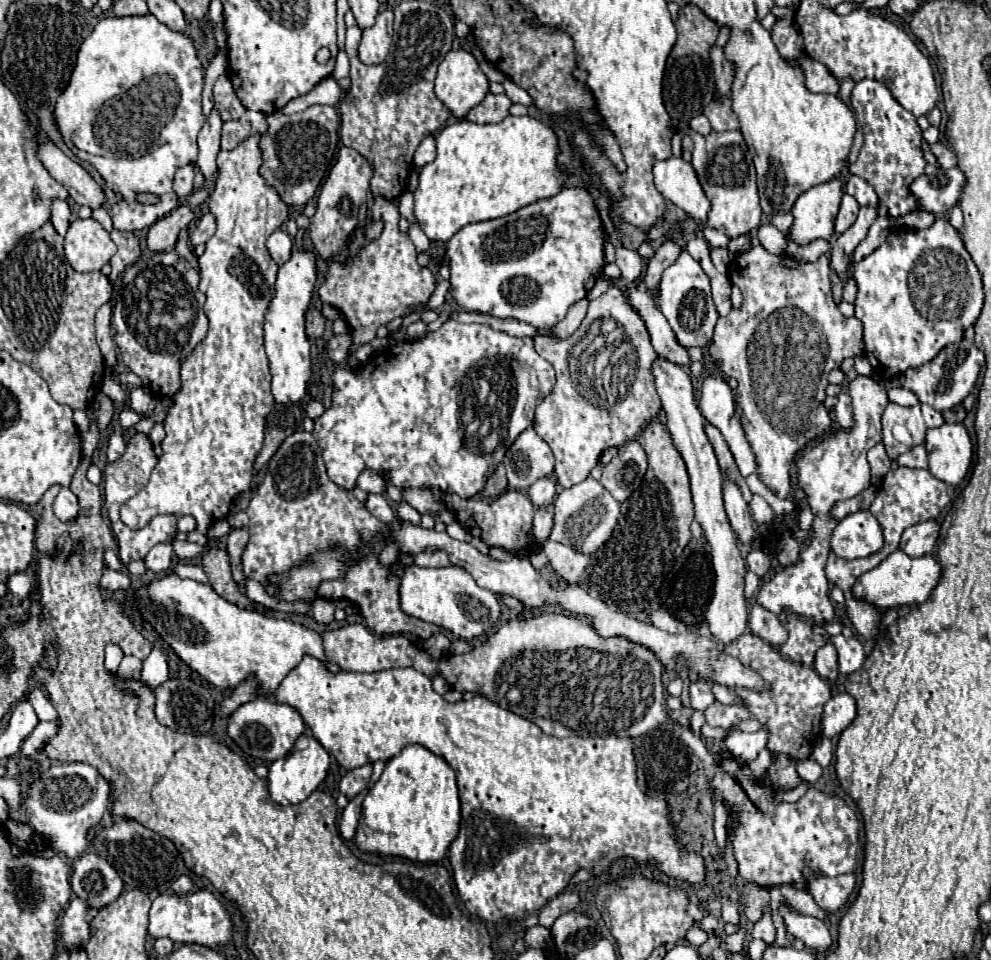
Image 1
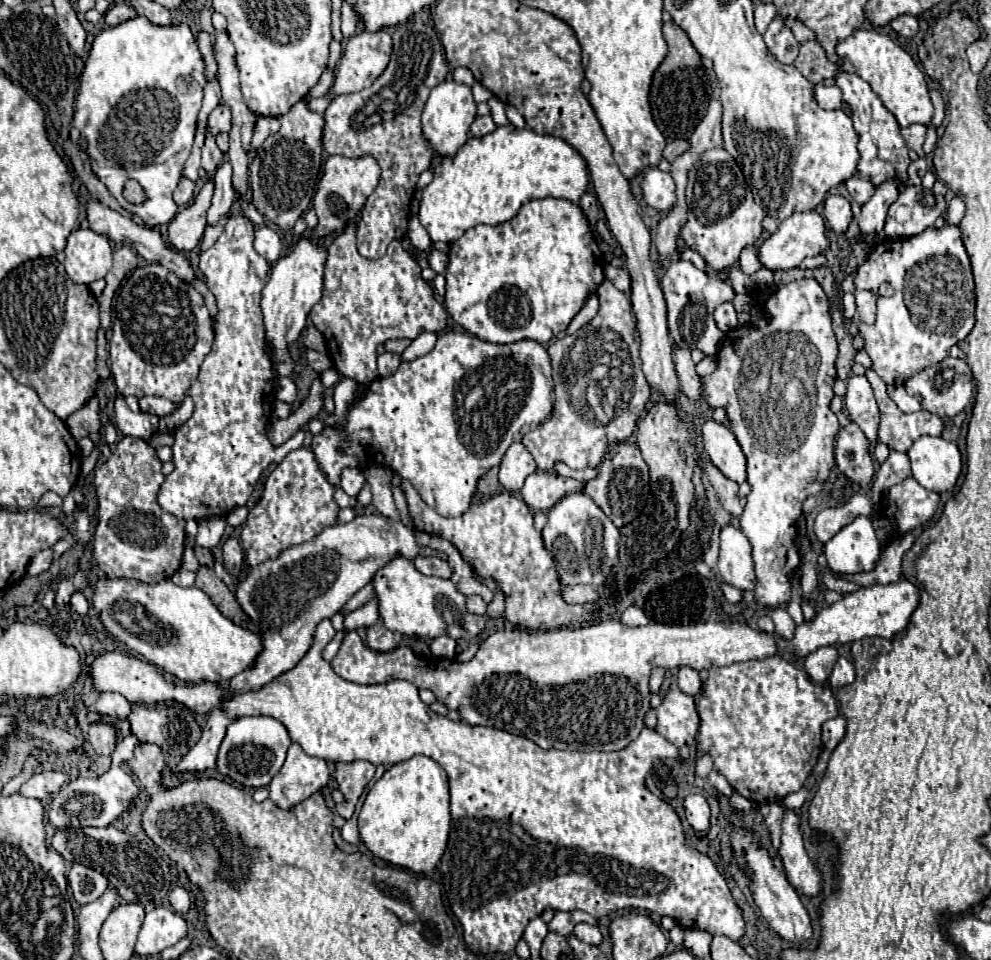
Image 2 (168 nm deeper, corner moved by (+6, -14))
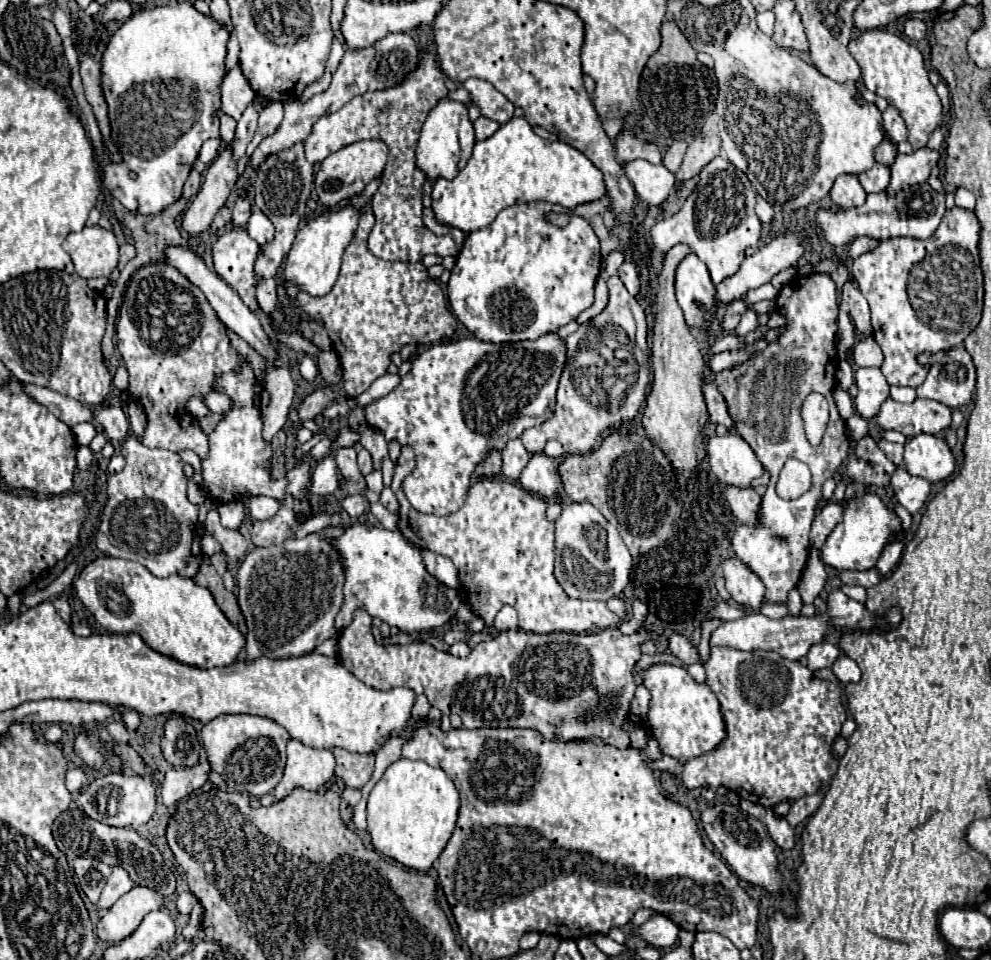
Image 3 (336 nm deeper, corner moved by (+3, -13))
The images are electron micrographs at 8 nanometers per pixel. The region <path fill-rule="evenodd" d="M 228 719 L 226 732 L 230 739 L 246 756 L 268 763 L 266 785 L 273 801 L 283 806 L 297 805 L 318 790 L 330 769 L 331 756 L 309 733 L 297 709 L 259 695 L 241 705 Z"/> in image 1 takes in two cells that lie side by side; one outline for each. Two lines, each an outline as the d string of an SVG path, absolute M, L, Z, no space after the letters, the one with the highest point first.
M258 696L258 698L244 703L228 717L227 733L230 739L246 754L266 763L286 757L297 739L309 733L303 717L297 709L289 705L274 701L272 698Z
M312 734L301 735L286 757L268 763L266 785L271 799L283 806L297 805L305 801L313 791L318 790L319 784L324 781L330 769L330 761L330 753L325 751L321 743L312 737Z

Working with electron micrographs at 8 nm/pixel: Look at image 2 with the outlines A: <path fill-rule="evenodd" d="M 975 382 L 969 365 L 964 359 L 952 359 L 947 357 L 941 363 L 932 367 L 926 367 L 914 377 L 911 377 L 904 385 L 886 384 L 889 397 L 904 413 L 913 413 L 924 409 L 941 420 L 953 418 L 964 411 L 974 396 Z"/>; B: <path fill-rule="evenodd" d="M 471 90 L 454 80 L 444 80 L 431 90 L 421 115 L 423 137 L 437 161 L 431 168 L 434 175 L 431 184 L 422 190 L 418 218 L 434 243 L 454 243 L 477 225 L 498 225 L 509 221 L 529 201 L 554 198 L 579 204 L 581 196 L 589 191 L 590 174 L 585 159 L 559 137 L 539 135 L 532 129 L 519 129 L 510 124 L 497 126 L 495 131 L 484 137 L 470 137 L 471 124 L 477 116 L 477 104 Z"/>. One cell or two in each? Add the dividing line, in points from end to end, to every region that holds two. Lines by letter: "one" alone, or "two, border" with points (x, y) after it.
A: two, border (904, 385), (904, 389), (918, 401), (921, 407)
B: two, border (470, 138), (456, 151), (453, 157), (444, 156), (437, 161)

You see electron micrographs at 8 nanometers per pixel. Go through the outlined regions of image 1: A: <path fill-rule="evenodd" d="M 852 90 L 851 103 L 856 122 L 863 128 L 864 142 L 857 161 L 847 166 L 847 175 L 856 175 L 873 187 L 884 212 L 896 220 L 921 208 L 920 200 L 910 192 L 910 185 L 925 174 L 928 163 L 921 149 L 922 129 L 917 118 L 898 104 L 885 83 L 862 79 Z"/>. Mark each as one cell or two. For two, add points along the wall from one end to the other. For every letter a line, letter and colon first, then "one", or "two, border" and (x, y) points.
A: one

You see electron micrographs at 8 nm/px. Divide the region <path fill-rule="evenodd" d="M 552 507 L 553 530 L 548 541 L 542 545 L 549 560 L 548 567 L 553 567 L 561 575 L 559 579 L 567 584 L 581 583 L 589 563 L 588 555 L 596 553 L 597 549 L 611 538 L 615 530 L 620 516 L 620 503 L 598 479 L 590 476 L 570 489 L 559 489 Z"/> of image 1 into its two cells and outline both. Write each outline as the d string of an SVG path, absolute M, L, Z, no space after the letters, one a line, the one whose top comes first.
M591 476L570 489L559 489L552 507L554 524L548 540L570 546L586 556L596 553L611 538L620 516L620 503Z
M550 540L542 545L542 549L549 560L549 569L553 567L561 575L559 577L561 581L567 584L581 583L589 563L588 556L570 548L570 546Z

